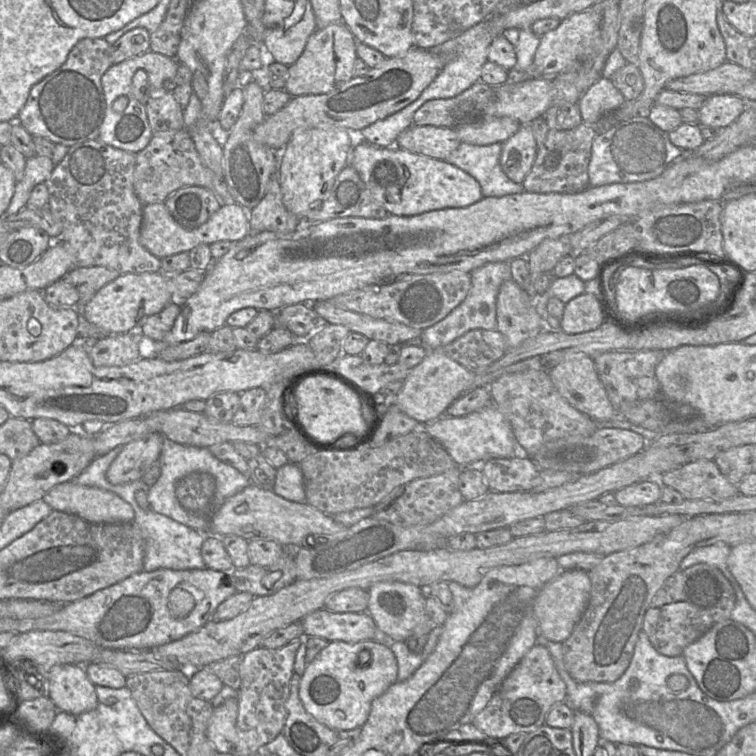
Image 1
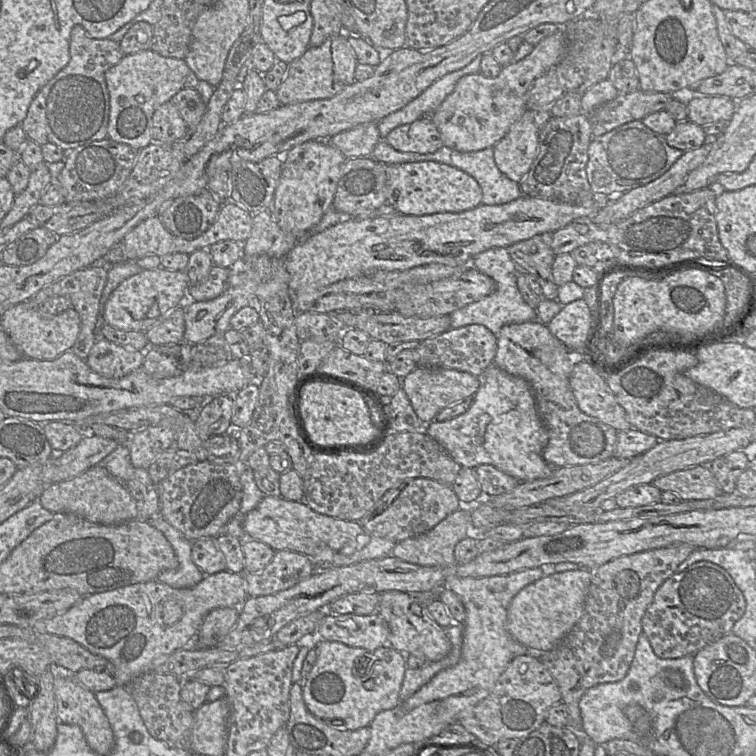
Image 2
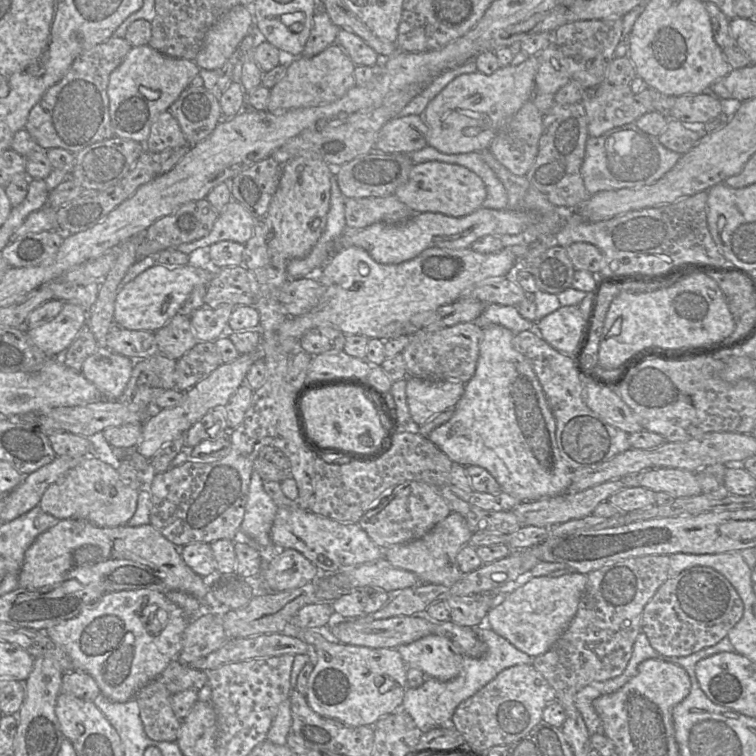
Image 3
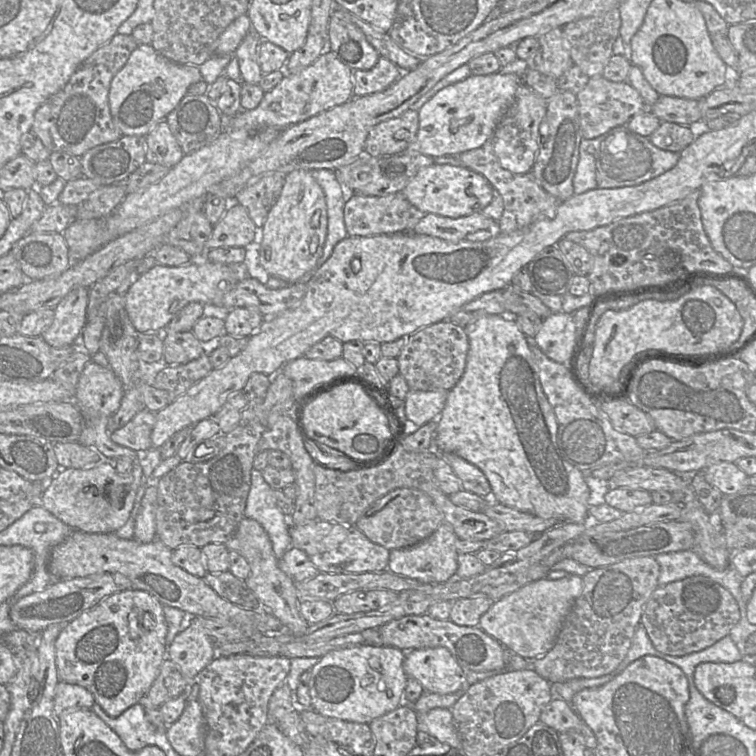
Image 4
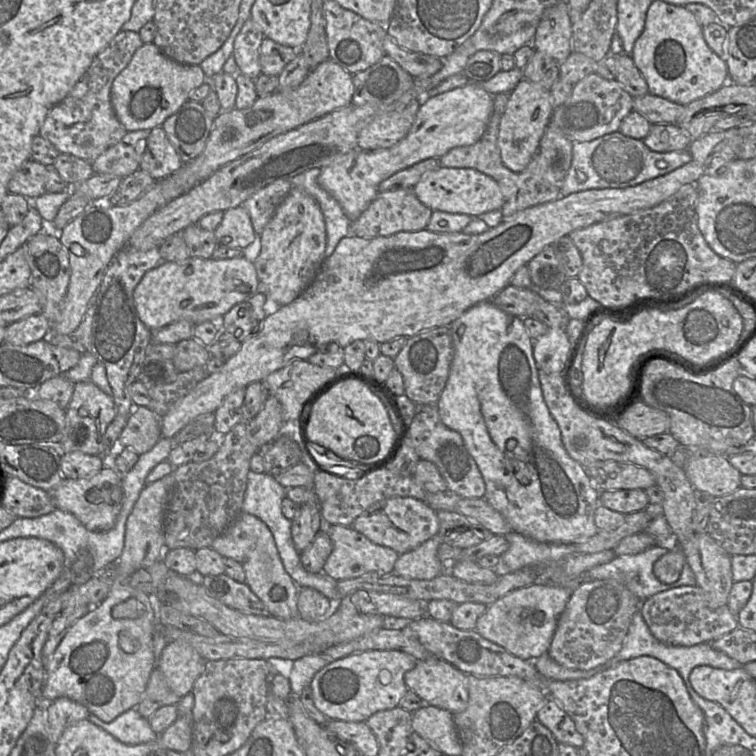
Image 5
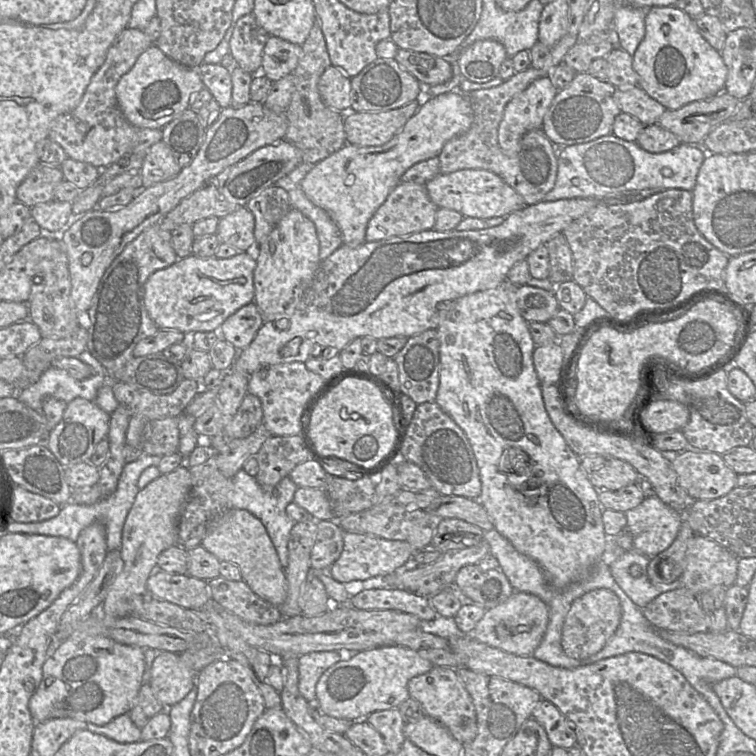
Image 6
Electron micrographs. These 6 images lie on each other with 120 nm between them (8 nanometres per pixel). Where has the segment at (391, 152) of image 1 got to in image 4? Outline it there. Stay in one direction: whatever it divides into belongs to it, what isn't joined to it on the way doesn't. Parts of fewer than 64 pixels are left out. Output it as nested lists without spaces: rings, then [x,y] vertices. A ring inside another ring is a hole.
[[[434,163],[419,170],[401,192],[421,212],[459,218],[483,211],[493,199],[493,190],[484,176],[469,168]]]

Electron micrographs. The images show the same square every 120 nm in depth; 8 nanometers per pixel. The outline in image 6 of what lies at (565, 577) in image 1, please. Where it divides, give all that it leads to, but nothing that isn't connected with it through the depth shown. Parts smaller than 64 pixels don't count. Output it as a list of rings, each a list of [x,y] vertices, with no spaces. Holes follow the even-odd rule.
[[[514,591],[496,607],[486,609],[483,617],[471,631],[471,637],[489,646],[519,656],[530,656],[540,644],[549,621],[547,604],[536,595]]]

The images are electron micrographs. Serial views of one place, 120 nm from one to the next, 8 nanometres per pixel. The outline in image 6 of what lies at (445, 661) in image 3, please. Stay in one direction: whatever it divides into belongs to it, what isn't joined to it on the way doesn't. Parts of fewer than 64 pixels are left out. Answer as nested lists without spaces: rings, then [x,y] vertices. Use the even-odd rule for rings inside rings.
[[[434,665],[428,672],[411,678],[408,691],[410,697],[422,705],[426,715],[445,726],[459,742],[471,742],[476,737],[475,707],[470,694],[458,678],[456,669]]]

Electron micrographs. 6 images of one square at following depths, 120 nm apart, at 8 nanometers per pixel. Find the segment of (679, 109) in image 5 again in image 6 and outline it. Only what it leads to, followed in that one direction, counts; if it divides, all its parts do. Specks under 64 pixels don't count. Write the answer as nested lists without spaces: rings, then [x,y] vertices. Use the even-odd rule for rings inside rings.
[[[639,85],[617,88],[615,101],[621,111],[638,119],[644,126],[657,124],[666,108]]]

